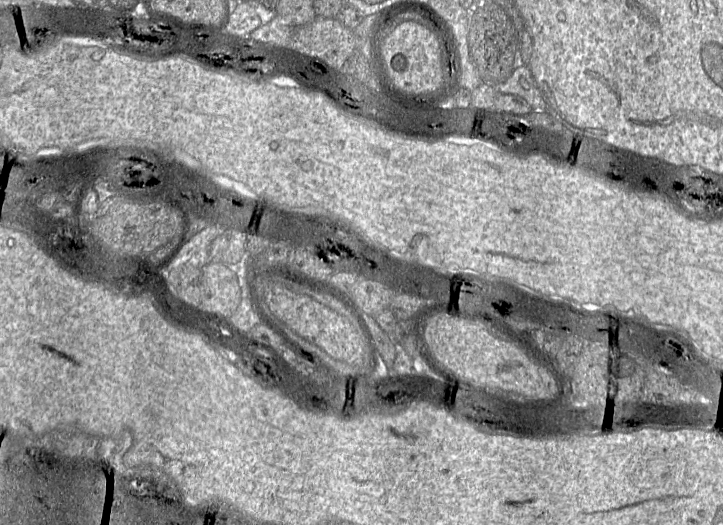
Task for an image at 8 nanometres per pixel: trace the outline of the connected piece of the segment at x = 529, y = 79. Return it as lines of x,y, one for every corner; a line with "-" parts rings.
517,64
503,83
495,85
500,94
513,94
524,98
532,111
547,111
547,104
538,89
528,64

